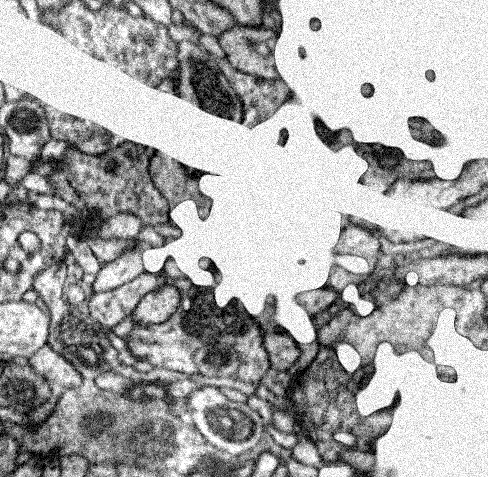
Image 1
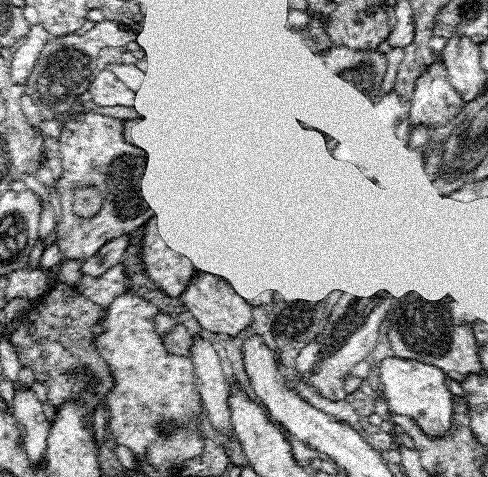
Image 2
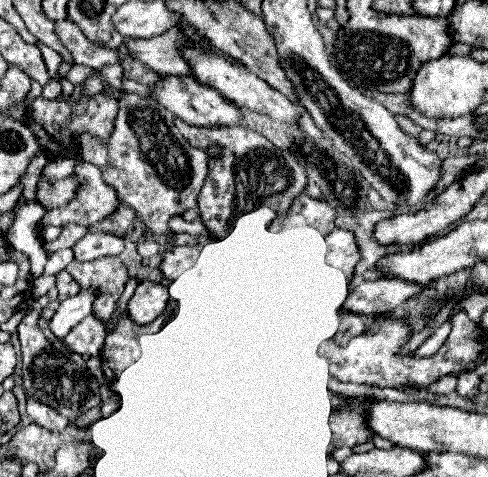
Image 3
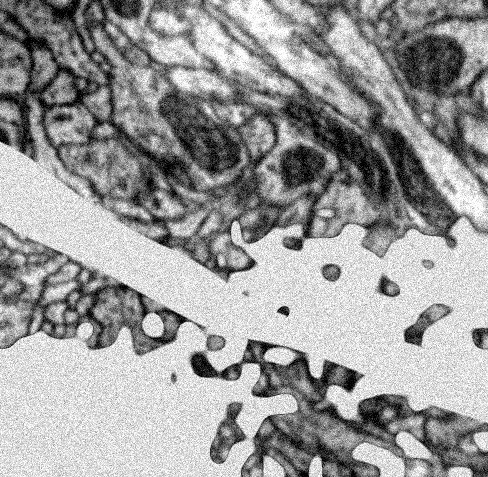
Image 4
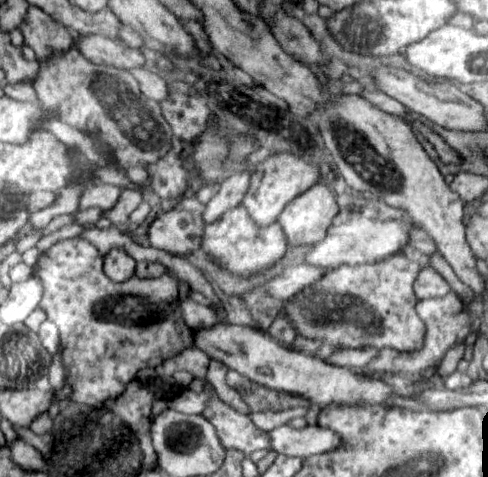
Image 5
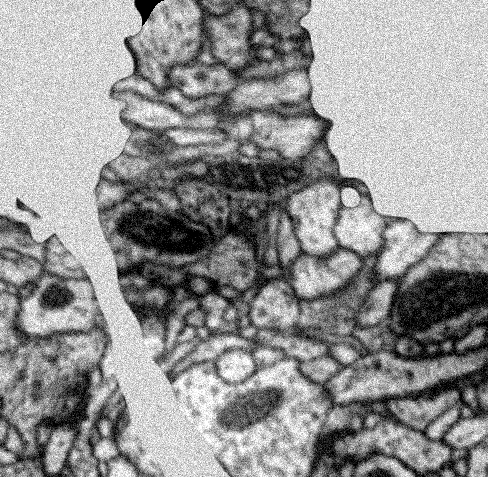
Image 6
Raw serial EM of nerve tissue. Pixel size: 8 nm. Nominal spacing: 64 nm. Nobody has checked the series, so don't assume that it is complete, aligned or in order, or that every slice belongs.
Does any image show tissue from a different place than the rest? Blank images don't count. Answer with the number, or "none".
none

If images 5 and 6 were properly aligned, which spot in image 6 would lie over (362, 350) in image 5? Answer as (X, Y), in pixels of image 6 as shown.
(485, 316)

